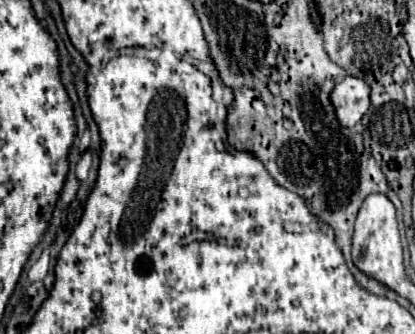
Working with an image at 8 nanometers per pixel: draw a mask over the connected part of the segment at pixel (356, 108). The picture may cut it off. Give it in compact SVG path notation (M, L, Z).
M344 77L330 93L334 115L342 127L354 127L370 107L370 91L362 79Z

